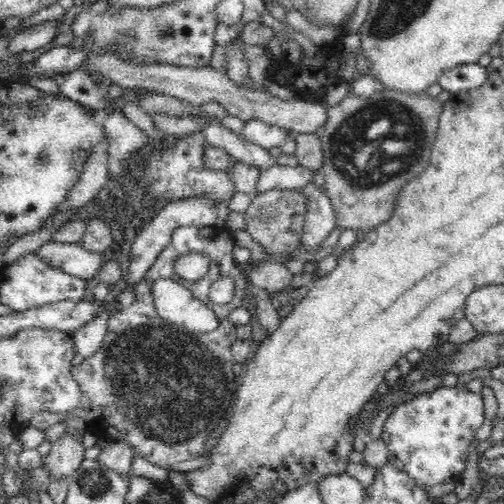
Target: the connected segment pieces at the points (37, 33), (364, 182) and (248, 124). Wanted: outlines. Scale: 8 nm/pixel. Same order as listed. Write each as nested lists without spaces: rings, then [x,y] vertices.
[[[42,22],[36,26],[30,26],[23,32],[20,31],[14,38],[10,38],[8,52],[13,55],[22,52],[32,53],[51,43],[57,35],[56,22]]]
[[[385,90],[384,92],[376,92],[370,98],[352,96],[347,94],[341,102],[327,108],[327,121],[325,122],[325,130],[320,135],[321,146],[323,147],[323,167],[320,172],[325,178],[325,193],[330,197],[334,212],[336,213],[336,227],[339,230],[350,228],[356,230],[360,237],[371,231],[378,224],[386,222],[394,212],[394,204],[396,204],[396,196],[402,192],[406,183],[410,178],[414,178],[418,172],[422,172],[430,160],[430,148],[434,145],[437,130],[439,127],[439,118],[443,111],[443,103],[428,94],[408,94],[401,91]]]
[[[250,120],[244,122],[241,131],[238,133],[244,141],[269,150],[284,144],[289,138],[287,137],[289,132],[292,133],[290,130],[262,122],[261,120]]]

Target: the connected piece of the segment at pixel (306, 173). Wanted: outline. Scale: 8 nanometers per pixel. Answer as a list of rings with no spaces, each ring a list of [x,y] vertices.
[[[274,164],[268,168],[261,169],[256,194],[271,191],[274,189],[282,190],[301,190],[313,182],[313,171],[300,164],[295,166],[283,166]]]

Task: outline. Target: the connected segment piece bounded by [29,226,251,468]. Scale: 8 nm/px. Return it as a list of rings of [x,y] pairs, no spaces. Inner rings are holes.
[[[187,226],[178,227],[173,230],[172,242],[168,247],[158,254],[154,264],[148,269],[143,280],[134,287],[126,290],[127,295],[115,298],[116,304],[109,310],[110,318],[107,324],[107,331],[101,347],[92,354],[84,357],[80,365],[73,366],[71,373],[74,380],[79,384],[82,391],[81,402],[70,412],[38,412],[29,421],[31,426],[40,430],[46,430],[60,421],[68,418],[82,418],[86,426],[84,432],[95,434],[100,442],[122,442],[129,444],[139,456],[162,468],[174,466],[178,462],[186,462],[192,458],[204,455],[204,446],[210,434],[216,430],[220,421],[226,417],[231,410],[231,403],[239,387],[238,376],[232,371],[234,357],[231,351],[232,343],[237,339],[236,325],[228,319],[230,312],[235,308],[245,305],[244,295],[246,278],[251,266],[241,265],[234,261],[232,249],[236,245],[232,231],[219,227],[209,226]],[[190,252],[203,252],[210,257],[209,271],[204,278],[198,282],[189,282],[180,277],[174,269],[174,262],[180,256],[186,256]],[[233,276],[237,280],[237,287],[234,298],[226,304],[216,304],[209,299],[211,287],[216,280]],[[171,279],[178,282],[192,292],[192,296],[200,299],[218,317],[219,325],[212,332],[196,334],[189,331],[185,326],[170,323],[160,318],[153,300],[152,286],[156,280]]]

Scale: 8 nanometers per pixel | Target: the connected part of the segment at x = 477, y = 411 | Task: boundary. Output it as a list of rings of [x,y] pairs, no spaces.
[[[458,384],[453,387],[443,385],[433,392],[424,392],[415,395],[412,400],[397,403],[394,412],[389,414],[385,421],[381,439],[387,444],[389,462],[405,472],[418,487],[430,488],[448,482],[466,468],[468,448],[478,428],[484,424],[484,418],[486,412],[481,392],[471,392],[466,386]]]

